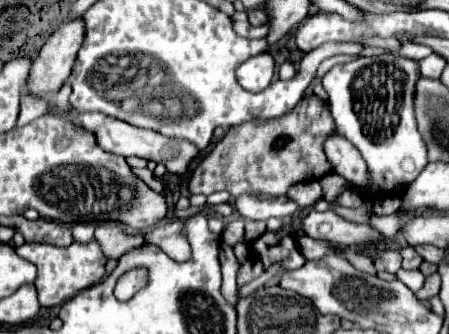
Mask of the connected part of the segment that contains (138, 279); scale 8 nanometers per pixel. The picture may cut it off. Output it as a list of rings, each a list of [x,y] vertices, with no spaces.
[[[136,268],[136,270],[126,272],[126,274],[118,280],[114,294],[116,294],[118,300],[128,300],[128,298],[132,298],[144,284],[146,284],[146,270]]]

